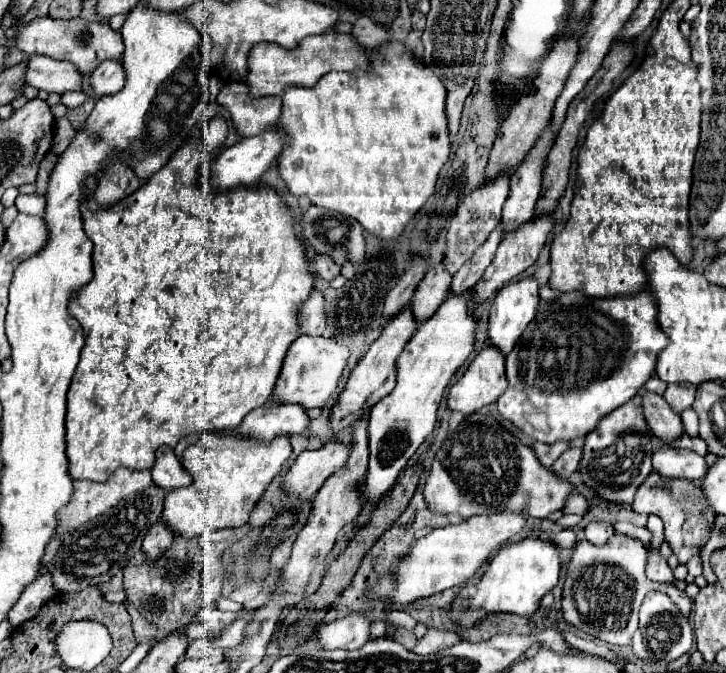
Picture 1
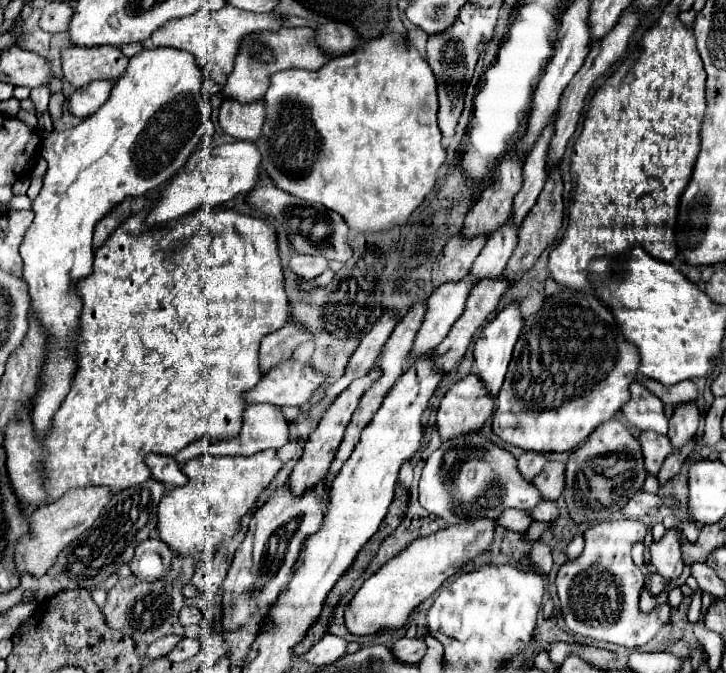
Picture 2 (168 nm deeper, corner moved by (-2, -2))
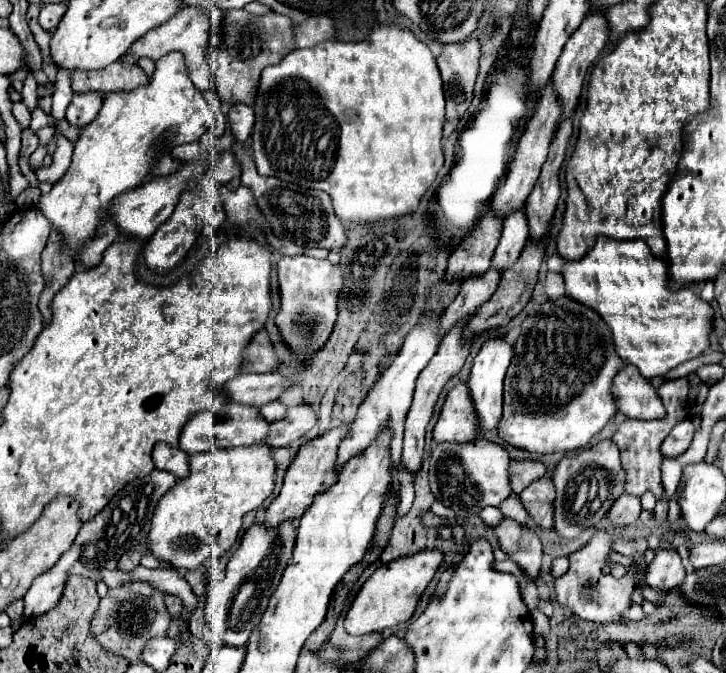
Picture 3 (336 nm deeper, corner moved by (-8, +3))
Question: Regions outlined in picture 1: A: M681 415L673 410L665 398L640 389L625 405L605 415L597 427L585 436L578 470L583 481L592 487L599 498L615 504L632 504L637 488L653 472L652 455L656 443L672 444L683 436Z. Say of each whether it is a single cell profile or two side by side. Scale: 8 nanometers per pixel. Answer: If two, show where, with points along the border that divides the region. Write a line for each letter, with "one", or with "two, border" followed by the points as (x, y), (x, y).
A: two, border (639, 392), (643, 395), (641, 403), (642, 413), (655, 439)

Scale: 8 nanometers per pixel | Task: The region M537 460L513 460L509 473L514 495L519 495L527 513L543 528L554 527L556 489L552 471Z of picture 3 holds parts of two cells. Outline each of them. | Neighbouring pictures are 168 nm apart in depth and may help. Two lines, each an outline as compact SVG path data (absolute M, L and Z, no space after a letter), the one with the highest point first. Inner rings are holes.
M513 460L510 462L509 473L514 495L518 495L530 486L534 480L545 475L548 468L537 460Z
M552 471L541 475L519 495L527 513L535 523L543 528L554 527L554 502L556 489L553 485Z

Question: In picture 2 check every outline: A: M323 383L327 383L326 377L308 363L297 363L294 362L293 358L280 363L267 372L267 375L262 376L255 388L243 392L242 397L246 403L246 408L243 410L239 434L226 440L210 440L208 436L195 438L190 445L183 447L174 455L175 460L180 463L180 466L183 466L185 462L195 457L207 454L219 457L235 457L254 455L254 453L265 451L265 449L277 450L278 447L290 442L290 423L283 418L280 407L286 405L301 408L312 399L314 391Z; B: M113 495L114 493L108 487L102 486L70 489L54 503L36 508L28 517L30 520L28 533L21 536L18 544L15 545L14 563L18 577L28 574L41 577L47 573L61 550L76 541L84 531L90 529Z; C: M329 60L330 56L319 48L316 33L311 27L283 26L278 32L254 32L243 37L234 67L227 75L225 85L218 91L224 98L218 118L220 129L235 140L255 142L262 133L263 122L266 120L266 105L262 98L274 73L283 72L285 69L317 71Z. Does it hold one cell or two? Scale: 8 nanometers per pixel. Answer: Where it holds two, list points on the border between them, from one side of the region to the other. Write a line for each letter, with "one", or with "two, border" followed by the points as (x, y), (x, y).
A: two, border (246, 404), (267, 403), (279, 407)
B: one
C: two, border (224, 98), (234, 97), (244, 103), (261, 100)

